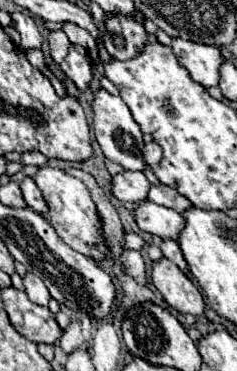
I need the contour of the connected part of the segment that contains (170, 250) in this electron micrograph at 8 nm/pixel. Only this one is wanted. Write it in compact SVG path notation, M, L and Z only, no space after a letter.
M163 240L163 242L161 242L161 250L163 250L163 256L165 256L167 260L175 262L185 274L189 274L187 262L185 262L185 258L183 258L183 254L181 254L181 248L179 248L179 244L177 244L175 240Z

